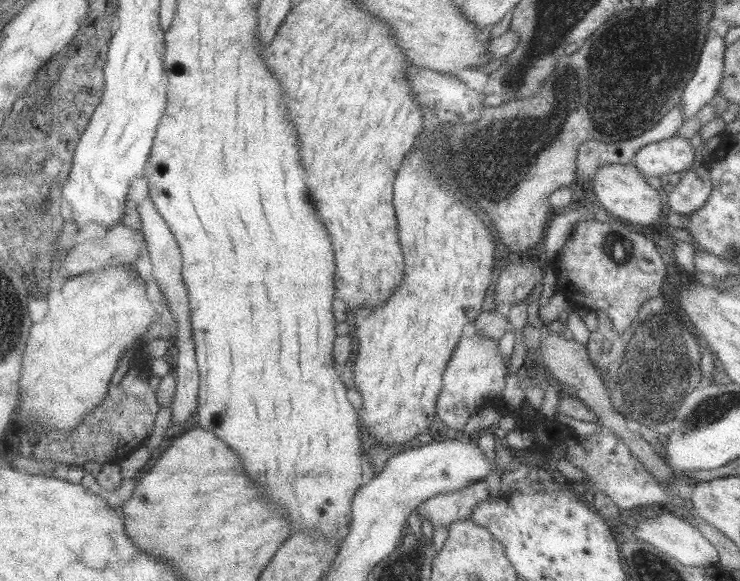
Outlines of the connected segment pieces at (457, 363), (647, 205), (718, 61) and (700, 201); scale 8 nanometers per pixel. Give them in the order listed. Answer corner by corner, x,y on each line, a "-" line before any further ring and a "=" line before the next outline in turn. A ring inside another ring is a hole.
477,331
460,338
443,371
443,388
437,400
439,422
443,422
449,428
461,430
469,416
479,410
494,409
507,413
501,400
501,391
507,374
507,364
497,349
497,341
=
603,164
590,180
591,189
601,208
616,220
627,221
635,228
659,225
661,216
661,198
657,190
647,185
645,177
632,164
=
709,31
701,47
693,77
681,94
679,104
683,106
683,122
695,112
700,112
703,106
709,105
713,96
717,94
717,86
723,78
723,55
723,38
714,31
=
703,165
686,171
667,194
667,206
670,206
672,213
691,215
691,212
705,204
711,189
710,172

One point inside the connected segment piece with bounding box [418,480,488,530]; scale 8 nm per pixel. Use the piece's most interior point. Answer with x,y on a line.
442,509

